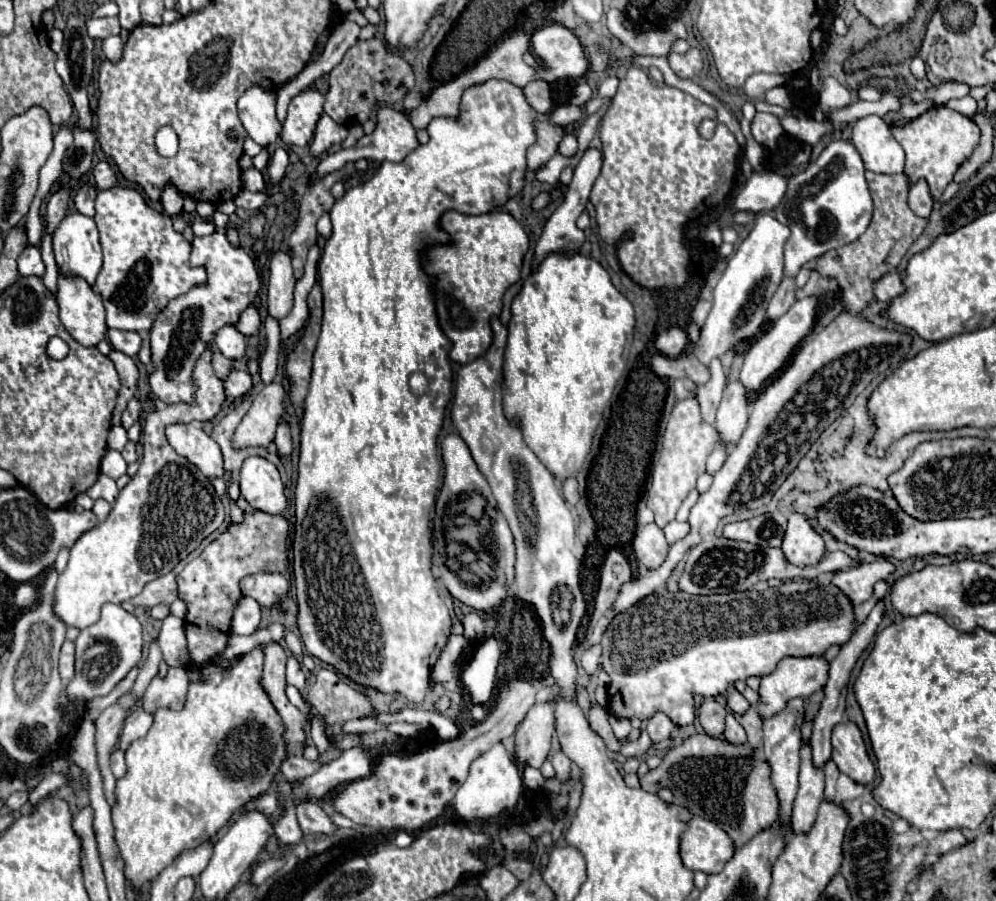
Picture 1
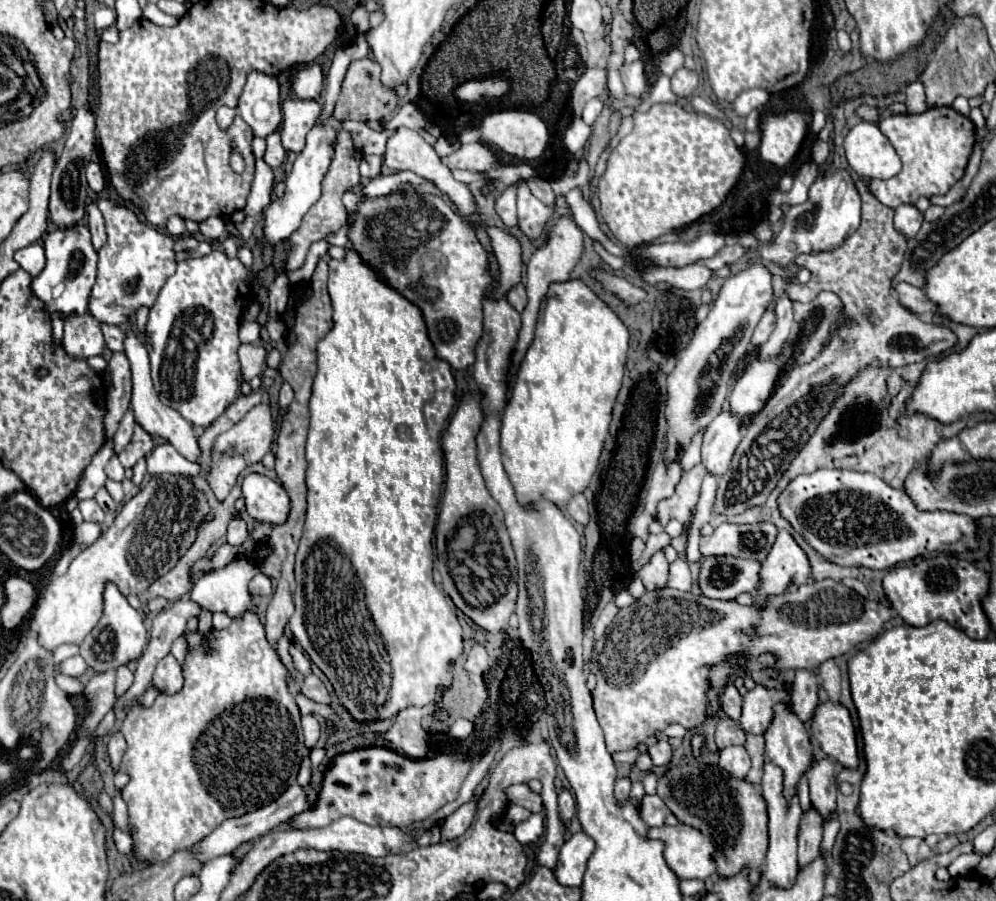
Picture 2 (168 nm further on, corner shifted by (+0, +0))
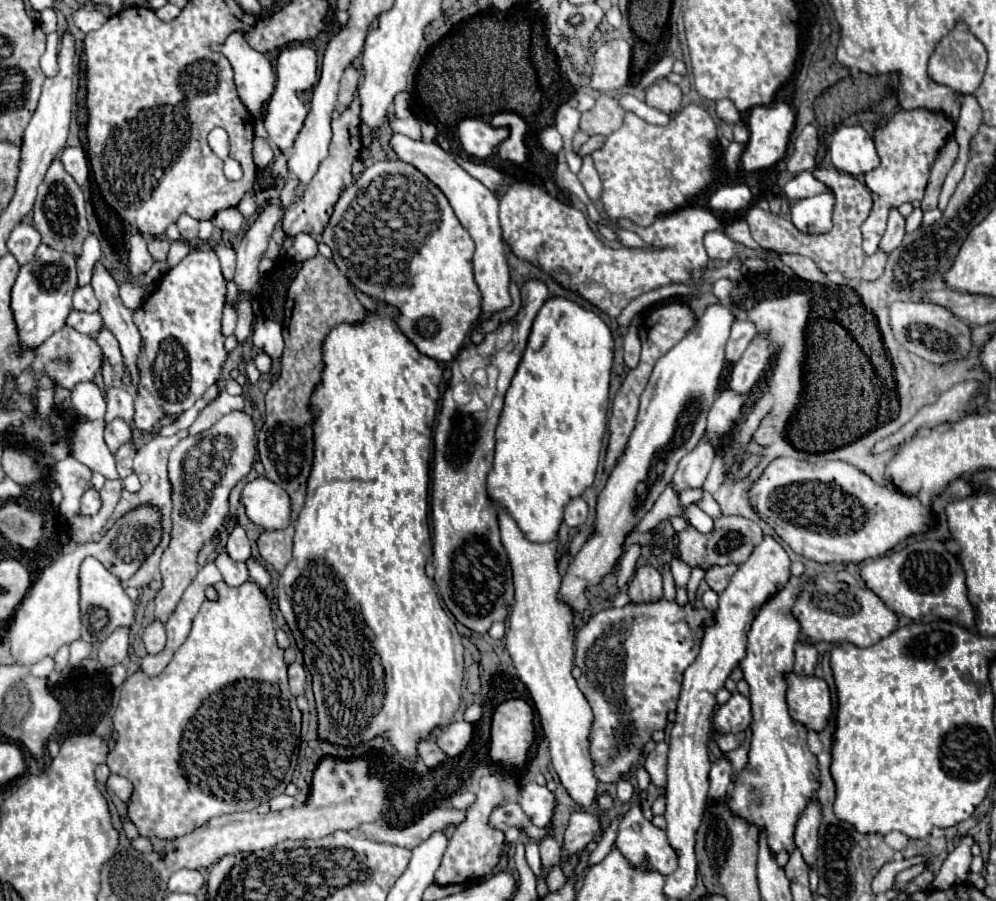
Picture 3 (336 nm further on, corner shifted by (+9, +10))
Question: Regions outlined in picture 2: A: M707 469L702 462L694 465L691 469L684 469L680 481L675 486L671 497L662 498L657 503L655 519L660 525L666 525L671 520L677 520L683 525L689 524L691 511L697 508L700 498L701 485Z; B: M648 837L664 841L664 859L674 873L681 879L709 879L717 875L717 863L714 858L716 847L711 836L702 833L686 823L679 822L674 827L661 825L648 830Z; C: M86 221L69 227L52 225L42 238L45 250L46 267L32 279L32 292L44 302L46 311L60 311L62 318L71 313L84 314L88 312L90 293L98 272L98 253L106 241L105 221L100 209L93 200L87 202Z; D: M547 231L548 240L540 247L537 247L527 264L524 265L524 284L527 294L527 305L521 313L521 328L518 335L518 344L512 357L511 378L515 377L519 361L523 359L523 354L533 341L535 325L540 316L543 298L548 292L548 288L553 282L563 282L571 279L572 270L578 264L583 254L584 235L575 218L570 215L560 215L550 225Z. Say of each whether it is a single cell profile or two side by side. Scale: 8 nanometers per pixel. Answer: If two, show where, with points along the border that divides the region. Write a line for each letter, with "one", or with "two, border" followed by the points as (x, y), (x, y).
A: one
B: one
C: two, border (85, 221), (89, 228), (91, 243), (96, 252)
D: one

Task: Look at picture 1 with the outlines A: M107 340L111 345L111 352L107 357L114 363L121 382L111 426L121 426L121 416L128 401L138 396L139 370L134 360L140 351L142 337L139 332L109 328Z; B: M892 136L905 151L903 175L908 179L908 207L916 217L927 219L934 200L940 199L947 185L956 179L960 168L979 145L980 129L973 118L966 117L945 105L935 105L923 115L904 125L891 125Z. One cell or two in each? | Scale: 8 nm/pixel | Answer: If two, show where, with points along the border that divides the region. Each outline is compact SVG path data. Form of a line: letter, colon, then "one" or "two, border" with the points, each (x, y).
A: two, border (111, 348), (113, 347), (134, 358)
B: two, border (909, 188), (922, 179), (927, 185), (933, 200)

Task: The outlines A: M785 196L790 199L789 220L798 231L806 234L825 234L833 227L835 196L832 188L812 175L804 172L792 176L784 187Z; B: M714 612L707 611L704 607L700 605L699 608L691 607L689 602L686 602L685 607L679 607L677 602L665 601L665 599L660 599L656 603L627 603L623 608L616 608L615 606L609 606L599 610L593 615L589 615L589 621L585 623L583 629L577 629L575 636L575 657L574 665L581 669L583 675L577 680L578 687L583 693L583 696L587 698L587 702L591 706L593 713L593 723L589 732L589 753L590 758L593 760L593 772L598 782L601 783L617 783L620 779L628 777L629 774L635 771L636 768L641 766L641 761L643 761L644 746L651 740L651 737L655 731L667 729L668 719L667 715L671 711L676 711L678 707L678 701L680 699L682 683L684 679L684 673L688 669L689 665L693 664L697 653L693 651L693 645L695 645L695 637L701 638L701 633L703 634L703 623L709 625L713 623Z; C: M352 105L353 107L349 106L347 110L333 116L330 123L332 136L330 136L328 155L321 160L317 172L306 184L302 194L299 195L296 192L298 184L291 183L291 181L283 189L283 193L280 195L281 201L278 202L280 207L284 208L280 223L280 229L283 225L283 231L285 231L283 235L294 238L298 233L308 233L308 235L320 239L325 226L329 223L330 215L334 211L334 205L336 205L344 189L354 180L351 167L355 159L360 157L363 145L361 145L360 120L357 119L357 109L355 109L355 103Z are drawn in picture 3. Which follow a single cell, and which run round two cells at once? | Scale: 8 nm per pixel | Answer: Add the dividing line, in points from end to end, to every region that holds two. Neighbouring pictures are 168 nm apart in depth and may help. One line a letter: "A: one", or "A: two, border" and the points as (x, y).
A: two, border (832, 193), (824, 192), (791, 201)
B: one
C: one

